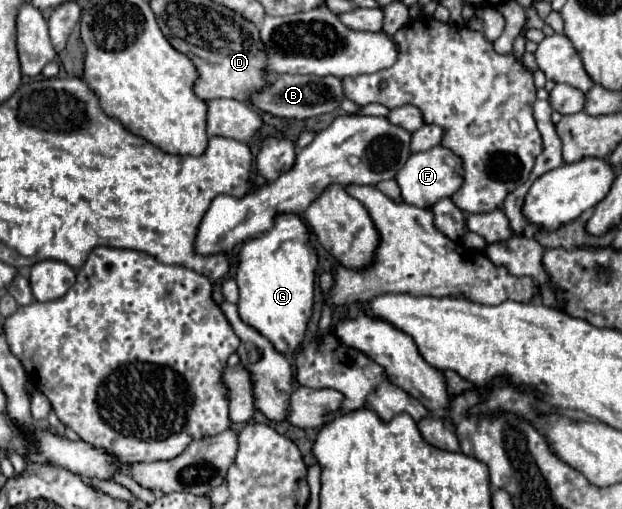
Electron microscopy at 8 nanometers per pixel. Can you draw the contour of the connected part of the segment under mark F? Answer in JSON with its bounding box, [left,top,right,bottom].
[394,145,464,209]

